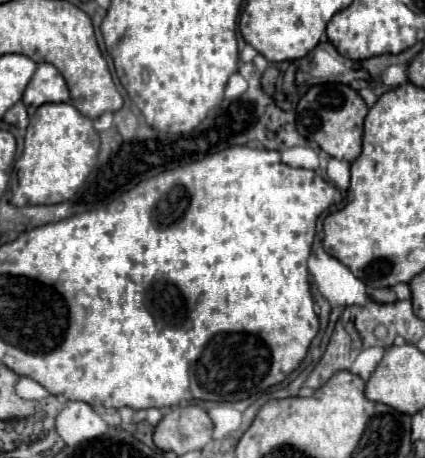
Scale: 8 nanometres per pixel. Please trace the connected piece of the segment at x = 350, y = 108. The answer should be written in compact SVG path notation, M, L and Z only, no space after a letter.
M321 83L309 87L309 91L297 103L297 131L319 145L327 155L341 161L355 161L361 153L363 119L367 115L367 105L363 97L343 83Z

